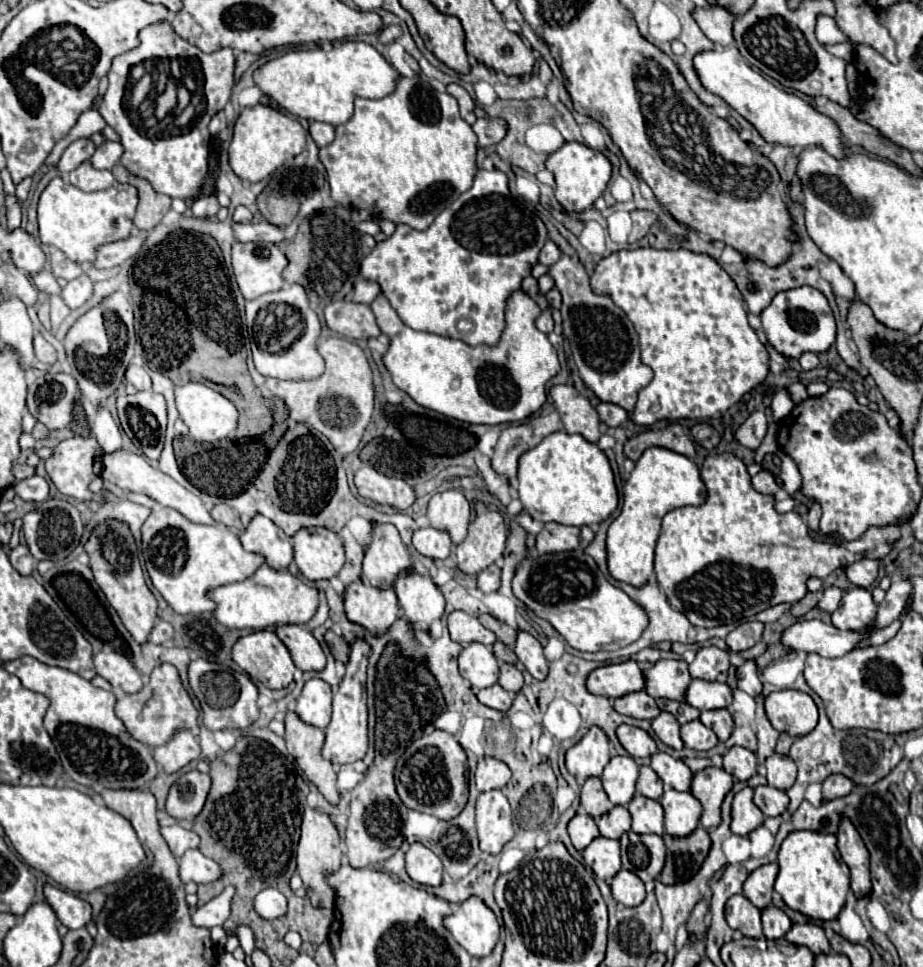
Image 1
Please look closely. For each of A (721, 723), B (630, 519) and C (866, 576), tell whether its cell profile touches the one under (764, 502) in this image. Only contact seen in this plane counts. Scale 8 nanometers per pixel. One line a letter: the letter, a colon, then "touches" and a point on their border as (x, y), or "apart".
A: apart
B: touches (676, 508)
C: touches (872, 557)

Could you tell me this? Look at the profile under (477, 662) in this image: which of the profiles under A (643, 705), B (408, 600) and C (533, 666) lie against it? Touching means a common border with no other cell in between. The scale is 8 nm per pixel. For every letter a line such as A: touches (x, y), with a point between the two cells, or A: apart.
A: apart
B: apart
C: apart

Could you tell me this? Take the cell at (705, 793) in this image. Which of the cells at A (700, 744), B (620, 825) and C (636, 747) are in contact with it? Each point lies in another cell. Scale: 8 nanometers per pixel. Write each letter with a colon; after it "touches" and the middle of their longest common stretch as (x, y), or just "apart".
A: apart
B: apart
C: apart

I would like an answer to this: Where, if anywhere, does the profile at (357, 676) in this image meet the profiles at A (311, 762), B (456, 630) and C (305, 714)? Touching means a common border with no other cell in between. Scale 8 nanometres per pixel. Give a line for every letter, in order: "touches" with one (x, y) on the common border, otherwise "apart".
A: touches (321, 749)
B: apart
C: touches (331, 709)

